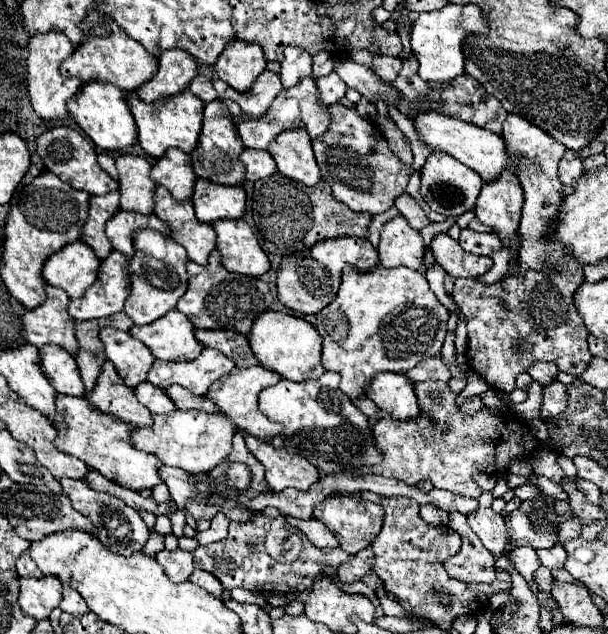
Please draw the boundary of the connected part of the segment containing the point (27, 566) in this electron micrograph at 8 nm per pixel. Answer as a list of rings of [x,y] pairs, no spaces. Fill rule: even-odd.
[[[28,551],[22,553],[22,557],[16,561],[16,569],[18,569],[18,575],[20,577],[34,577],[34,579],[40,579],[42,577],[40,569],[34,565],[34,561],[28,555]]]

